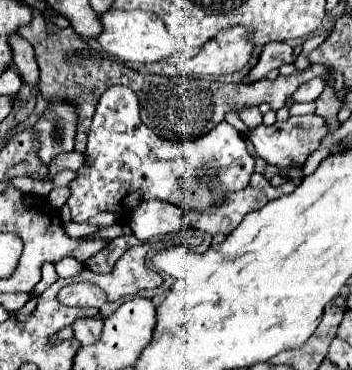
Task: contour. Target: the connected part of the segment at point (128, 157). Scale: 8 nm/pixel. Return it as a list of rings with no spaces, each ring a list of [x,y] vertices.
[[[111,86],[99,100],[93,124],[89,130],[89,142],[85,150],[85,166],[77,170],[75,180],[69,182],[71,196],[67,206],[73,222],[87,222],[99,212],[133,212],[141,202],[163,200],[175,206],[187,206],[187,210],[209,210],[223,204],[227,194],[243,190],[255,170],[255,158],[249,154],[245,138],[227,122],[219,122],[211,132],[193,142],[175,142],[157,136],[139,118],[139,100],[127,86]]]

